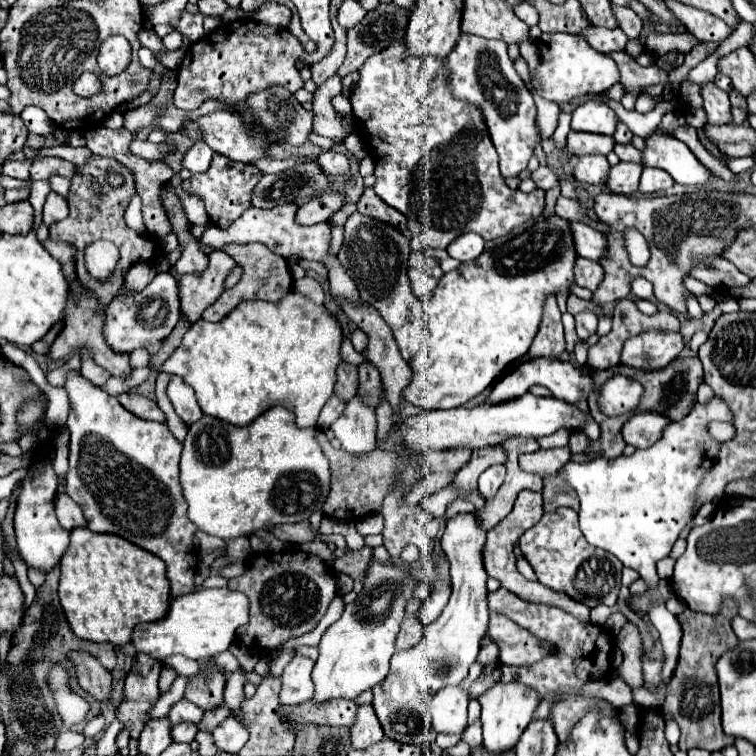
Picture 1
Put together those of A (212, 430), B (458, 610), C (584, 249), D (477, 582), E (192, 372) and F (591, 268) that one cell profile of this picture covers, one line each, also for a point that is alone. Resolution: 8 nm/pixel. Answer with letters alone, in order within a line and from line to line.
A
B D
C
E
F

